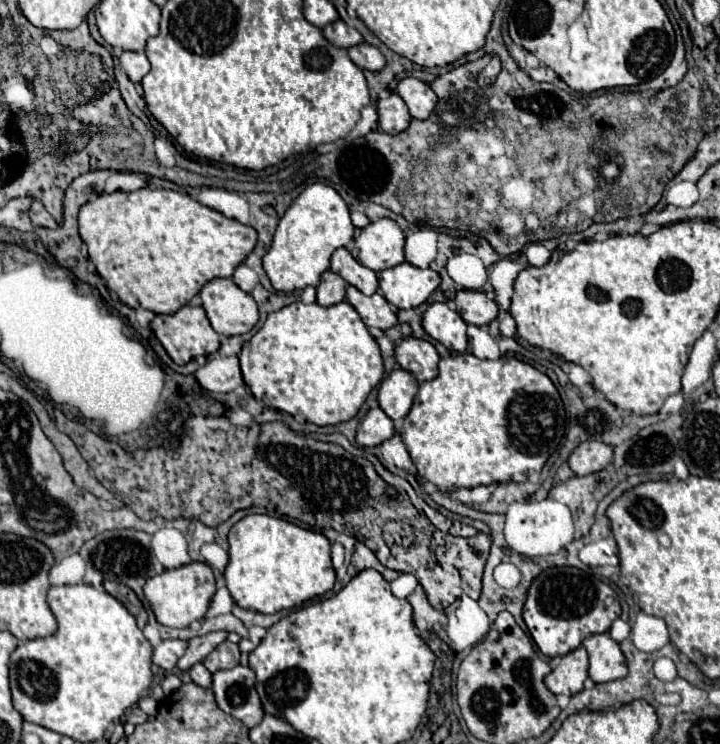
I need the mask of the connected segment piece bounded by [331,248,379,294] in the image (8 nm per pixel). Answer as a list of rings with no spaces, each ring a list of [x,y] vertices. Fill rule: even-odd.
[[[337,248],[331,256],[331,270],[339,274],[347,284],[355,286],[365,294],[373,294],[377,290],[377,274],[365,266],[361,266],[347,248]]]

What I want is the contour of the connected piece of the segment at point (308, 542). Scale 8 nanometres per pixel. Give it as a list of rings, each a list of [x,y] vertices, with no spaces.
[[[251,514],[229,532],[229,564],[223,576],[237,606],[275,614],[323,596],[333,588],[335,570],[329,550],[331,542],[319,532],[299,528],[281,518]]]

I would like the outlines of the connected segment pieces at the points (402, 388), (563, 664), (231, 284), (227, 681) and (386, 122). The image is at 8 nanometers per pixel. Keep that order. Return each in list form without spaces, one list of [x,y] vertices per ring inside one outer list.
[[[395,368],[379,386],[379,406],[383,408],[383,412],[393,420],[393,422],[401,422],[411,404],[413,404],[413,396],[417,394],[417,386],[419,382],[403,368]]]
[[[577,648],[559,658],[559,664],[545,676],[545,686],[555,696],[575,696],[583,690],[583,682],[587,680],[587,666],[585,648]]]
[[[239,264],[235,268],[235,274],[233,274],[233,280],[231,278],[213,278],[211,282],[207,282],[199,296],[203,300],[203,308],[207,312],[207,318],[211,322],[211,326],[215,328],[215,332],[219,334],[225,334],[225,336],[235,336],[235,334],[245,334],[249,332],[257,320],[259,320],[259,310],[257,310],[257,304],[255,300],[247,294],[253,290],[253,286],[259,282],[257,274],[247,268],[245,264]]]
[[[237,664],[229,670],[217,670],[211,690],[217,706],[229,716],[241,720],[249,728],[261,722],[265,712],[255,690],[255,672],[249,666]]]
[[[399,94],[381,98],[377,102],[377,114],[379,114],[379,128],[387,134],[399,134],[411,122],[411,114]]]

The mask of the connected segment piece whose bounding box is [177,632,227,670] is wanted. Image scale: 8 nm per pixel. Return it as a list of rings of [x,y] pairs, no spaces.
[[[209,632],[209,634],[205,634],[205,636],[197,636],[197,638],[189,640],[189,642],[187,642],[189,646],[187,646],[185,654],[179,658],[177,666],[179,666],[181,670],[189,670],[193,664],[203,662],[203,658],[205,658],[209,652],[213,652],[225,638],[227,638],[227,632]]]

